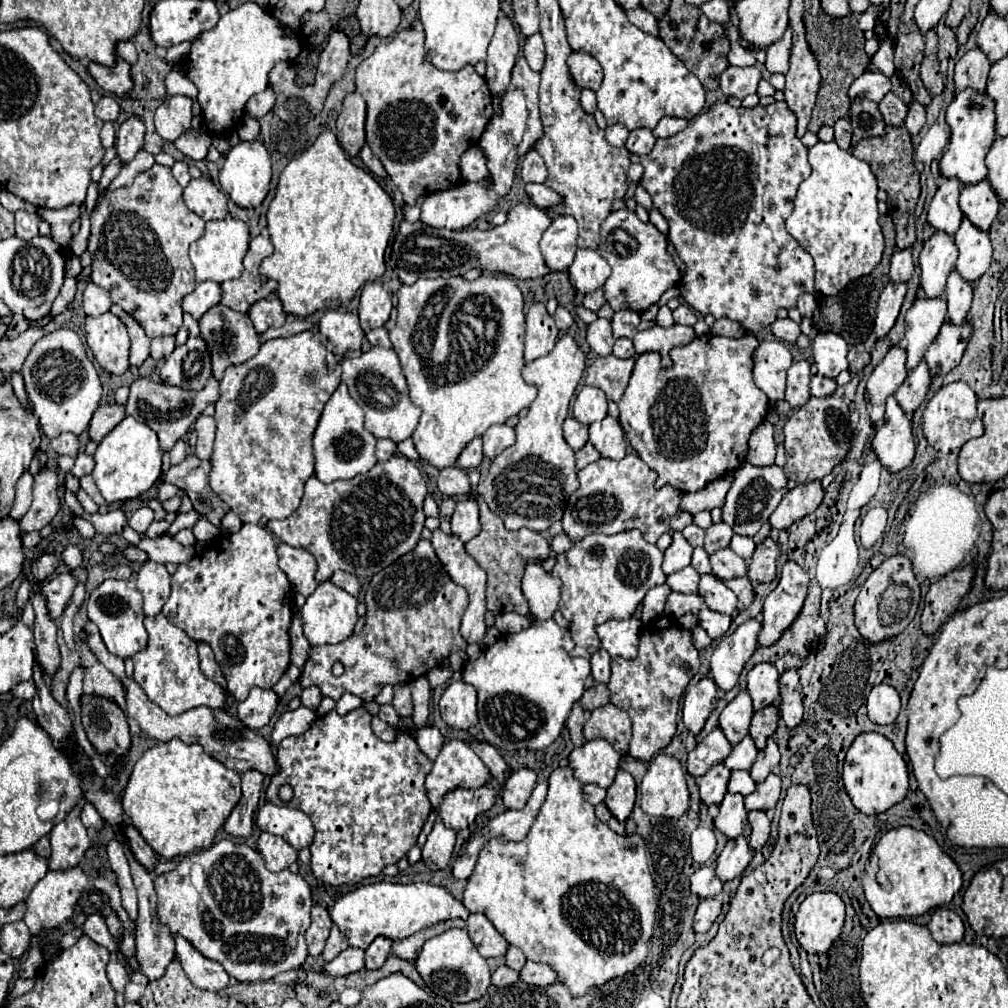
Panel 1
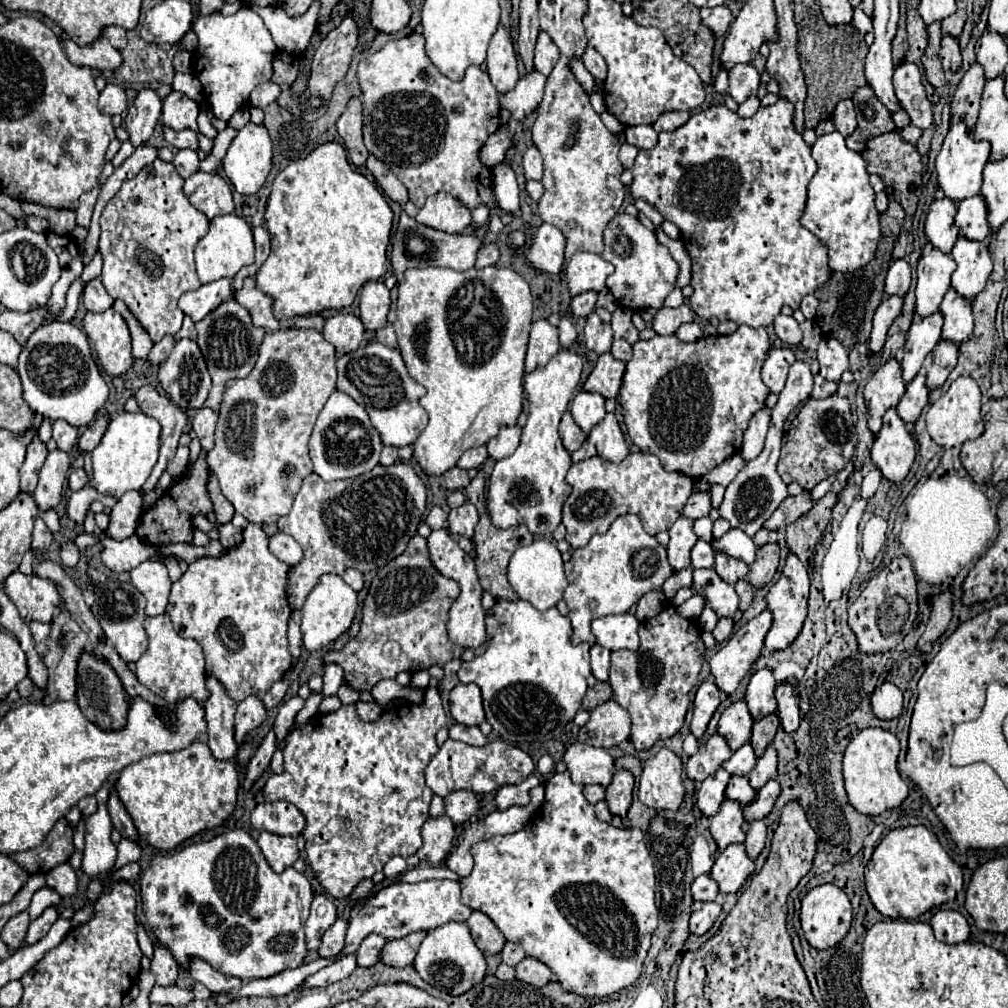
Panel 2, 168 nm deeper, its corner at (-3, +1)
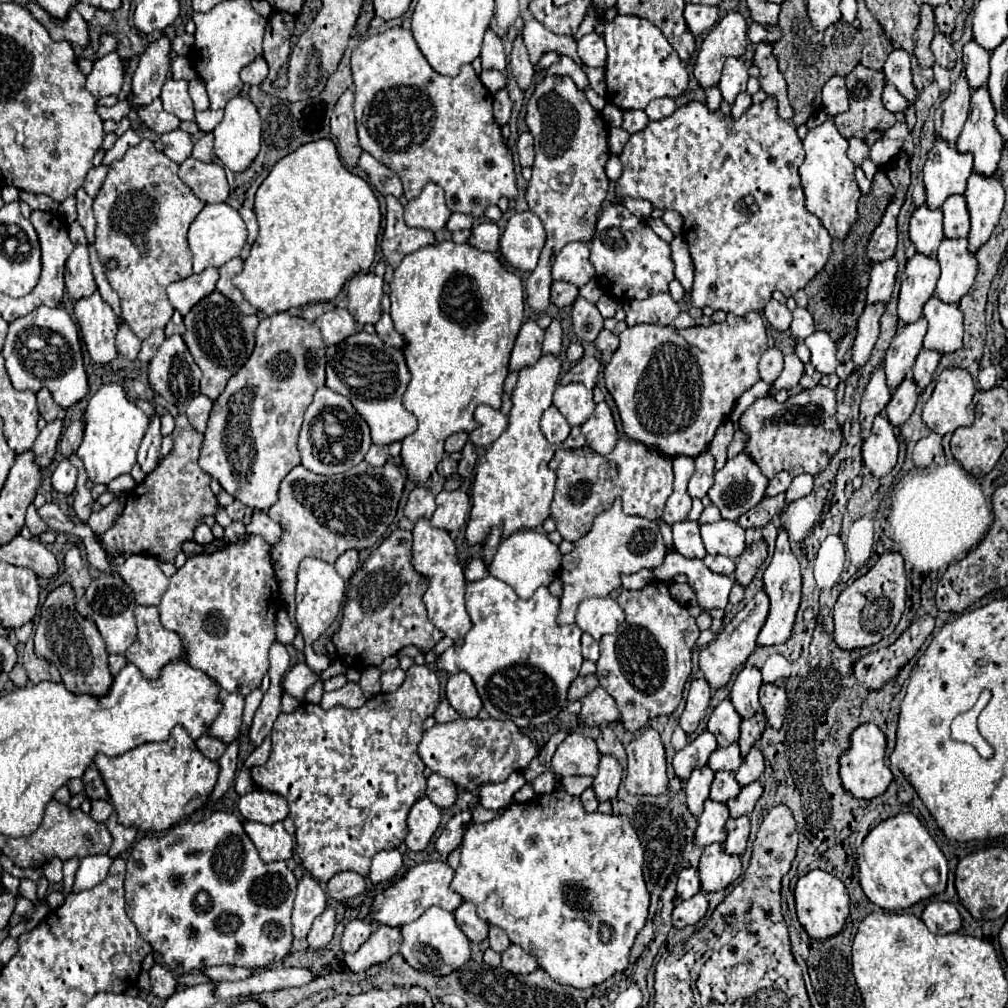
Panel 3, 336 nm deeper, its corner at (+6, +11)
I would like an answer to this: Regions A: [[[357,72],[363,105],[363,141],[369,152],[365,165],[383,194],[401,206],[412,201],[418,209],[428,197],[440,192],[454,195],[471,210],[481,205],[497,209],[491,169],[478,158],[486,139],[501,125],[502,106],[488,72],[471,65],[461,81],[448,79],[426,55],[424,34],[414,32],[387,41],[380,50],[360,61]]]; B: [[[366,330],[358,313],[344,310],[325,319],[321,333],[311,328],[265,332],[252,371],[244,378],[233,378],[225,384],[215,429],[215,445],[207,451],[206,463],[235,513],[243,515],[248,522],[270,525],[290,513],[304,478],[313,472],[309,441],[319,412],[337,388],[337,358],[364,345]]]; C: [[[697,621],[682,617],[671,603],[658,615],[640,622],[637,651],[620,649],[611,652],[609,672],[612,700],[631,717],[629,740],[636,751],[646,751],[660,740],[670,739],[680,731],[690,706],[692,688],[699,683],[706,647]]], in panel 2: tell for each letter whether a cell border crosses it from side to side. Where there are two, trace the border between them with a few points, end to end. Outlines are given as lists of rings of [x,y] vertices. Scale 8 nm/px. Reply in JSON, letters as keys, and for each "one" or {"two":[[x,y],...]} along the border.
{"A":{"two":[[369,154],[373,154],[400,181],[406,189],[409,199]]},"B":{"two":[[321,332],[321,335],[334,348],[334,354],[337,357]]},"C":"one"}

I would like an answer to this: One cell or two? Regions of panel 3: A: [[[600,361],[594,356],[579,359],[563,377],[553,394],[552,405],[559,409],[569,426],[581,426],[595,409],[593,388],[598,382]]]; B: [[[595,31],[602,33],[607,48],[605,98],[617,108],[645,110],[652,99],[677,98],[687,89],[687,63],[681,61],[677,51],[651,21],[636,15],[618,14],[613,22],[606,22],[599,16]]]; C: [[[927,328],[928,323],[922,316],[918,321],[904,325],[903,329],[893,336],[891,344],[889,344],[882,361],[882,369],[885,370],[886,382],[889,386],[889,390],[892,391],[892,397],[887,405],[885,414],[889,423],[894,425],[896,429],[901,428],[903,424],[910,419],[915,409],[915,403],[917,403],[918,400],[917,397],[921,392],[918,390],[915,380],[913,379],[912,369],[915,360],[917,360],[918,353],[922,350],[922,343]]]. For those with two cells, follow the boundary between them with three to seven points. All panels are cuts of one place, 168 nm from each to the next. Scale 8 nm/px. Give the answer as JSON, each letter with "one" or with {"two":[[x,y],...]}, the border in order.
{"A":{"two":[[559,384],[578,381],[591,390]]},"B":"one","C":{"two":[[911,372],[902,379],[893,392]]}}

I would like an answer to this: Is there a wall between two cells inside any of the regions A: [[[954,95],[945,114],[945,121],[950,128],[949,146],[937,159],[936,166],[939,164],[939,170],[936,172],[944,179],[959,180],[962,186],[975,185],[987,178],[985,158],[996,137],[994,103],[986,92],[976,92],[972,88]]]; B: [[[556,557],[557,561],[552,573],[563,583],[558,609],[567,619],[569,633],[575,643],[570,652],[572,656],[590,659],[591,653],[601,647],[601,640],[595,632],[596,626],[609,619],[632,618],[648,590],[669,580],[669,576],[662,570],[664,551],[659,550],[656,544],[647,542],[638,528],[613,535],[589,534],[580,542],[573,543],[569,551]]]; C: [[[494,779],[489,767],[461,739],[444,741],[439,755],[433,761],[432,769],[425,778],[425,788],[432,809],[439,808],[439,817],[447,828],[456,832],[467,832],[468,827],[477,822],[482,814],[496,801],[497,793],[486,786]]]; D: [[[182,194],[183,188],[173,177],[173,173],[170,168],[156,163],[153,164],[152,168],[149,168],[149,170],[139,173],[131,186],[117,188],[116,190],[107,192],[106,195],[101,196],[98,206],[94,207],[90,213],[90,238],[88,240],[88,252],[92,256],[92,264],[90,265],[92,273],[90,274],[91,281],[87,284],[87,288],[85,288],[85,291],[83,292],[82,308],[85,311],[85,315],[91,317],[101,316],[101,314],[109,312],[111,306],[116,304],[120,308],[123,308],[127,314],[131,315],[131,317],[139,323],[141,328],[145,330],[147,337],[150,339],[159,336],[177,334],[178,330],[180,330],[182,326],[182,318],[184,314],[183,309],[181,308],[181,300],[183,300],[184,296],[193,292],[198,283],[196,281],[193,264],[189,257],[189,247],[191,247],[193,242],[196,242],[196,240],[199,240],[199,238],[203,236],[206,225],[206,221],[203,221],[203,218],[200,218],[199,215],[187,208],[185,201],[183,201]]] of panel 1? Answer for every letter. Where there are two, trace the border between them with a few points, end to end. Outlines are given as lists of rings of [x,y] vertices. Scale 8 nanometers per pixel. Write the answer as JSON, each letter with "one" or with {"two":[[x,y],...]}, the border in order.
{"A":"one","B":"one","C":{"two":[[485,785],[472,788],[457,787],[443,798],[439,807]]},"D":{"two":[[91,281],[104,288],[109,293],[113,303]]}}

